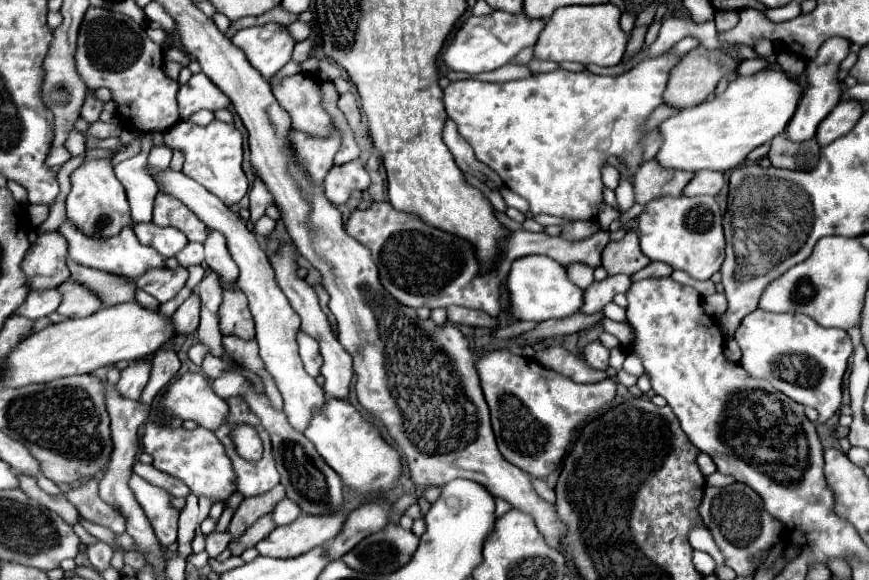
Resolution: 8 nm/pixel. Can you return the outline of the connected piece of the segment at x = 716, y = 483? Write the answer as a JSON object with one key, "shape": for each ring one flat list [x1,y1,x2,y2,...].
{"shape":[[715,471,715,473,711,473,707,479,705,479,705,483,707,485,713,485,713,487,727,487,727,485,731,485,735,479,731,479,731,477,725,477,723,473,719,473,719,471]]}

